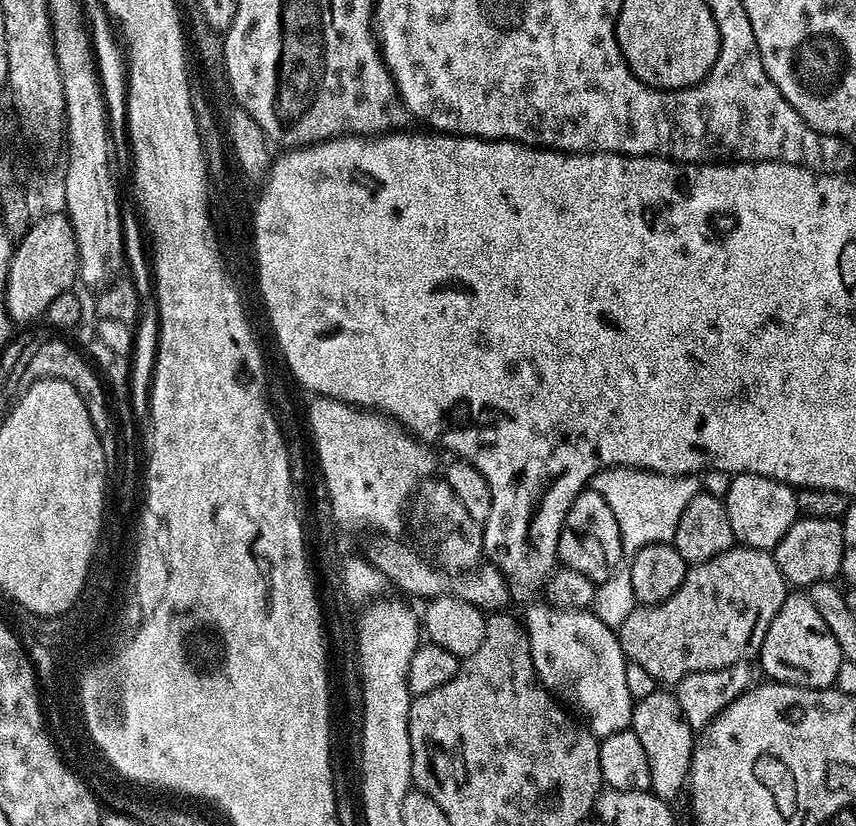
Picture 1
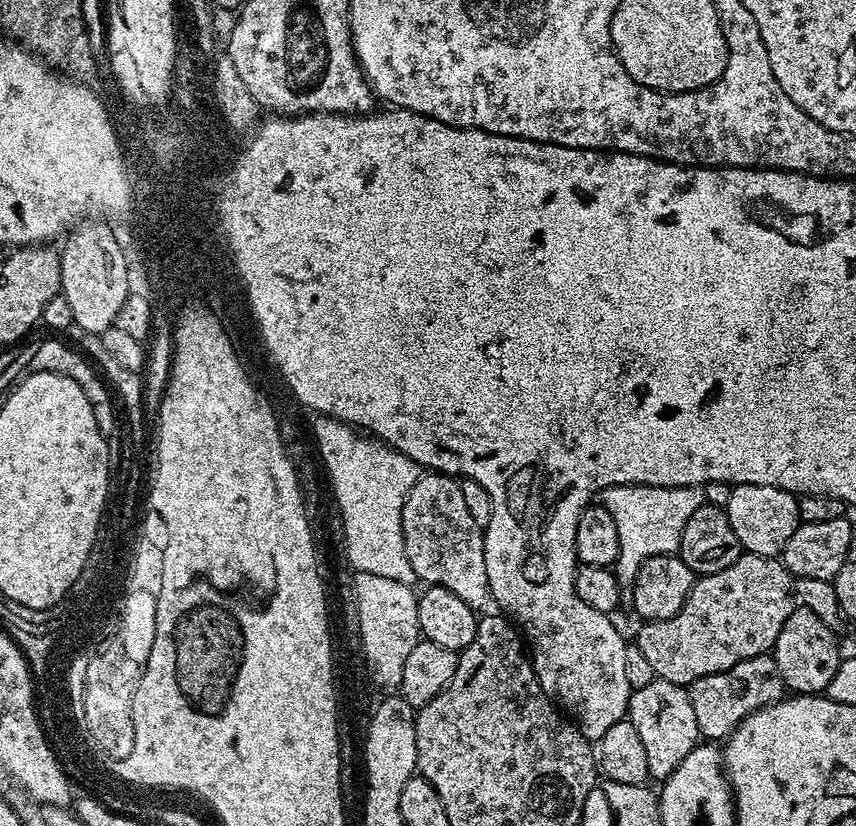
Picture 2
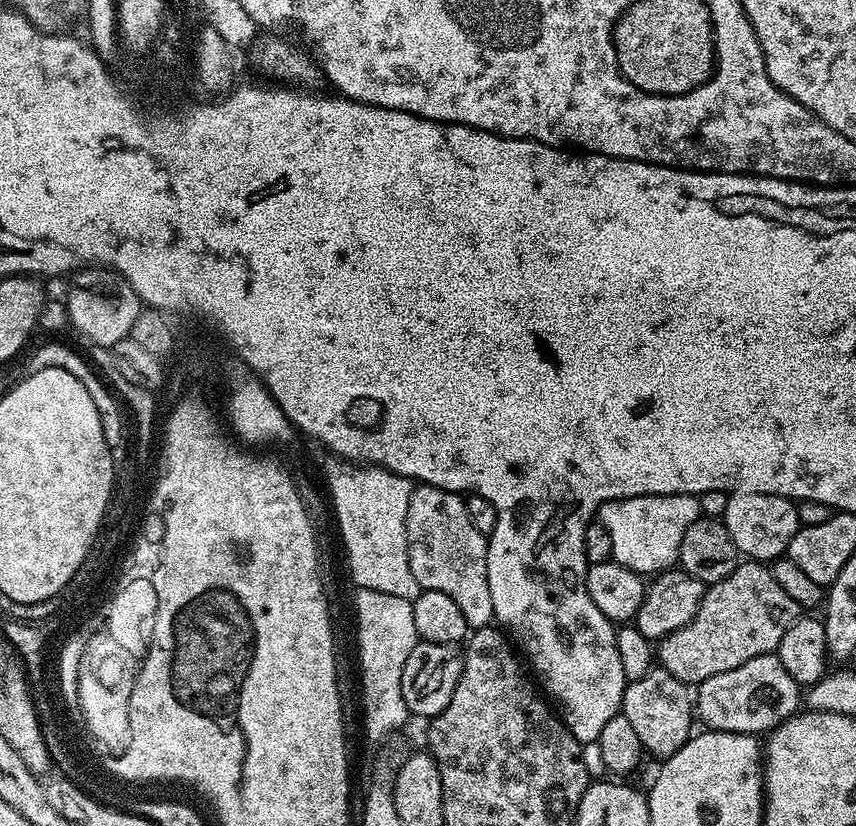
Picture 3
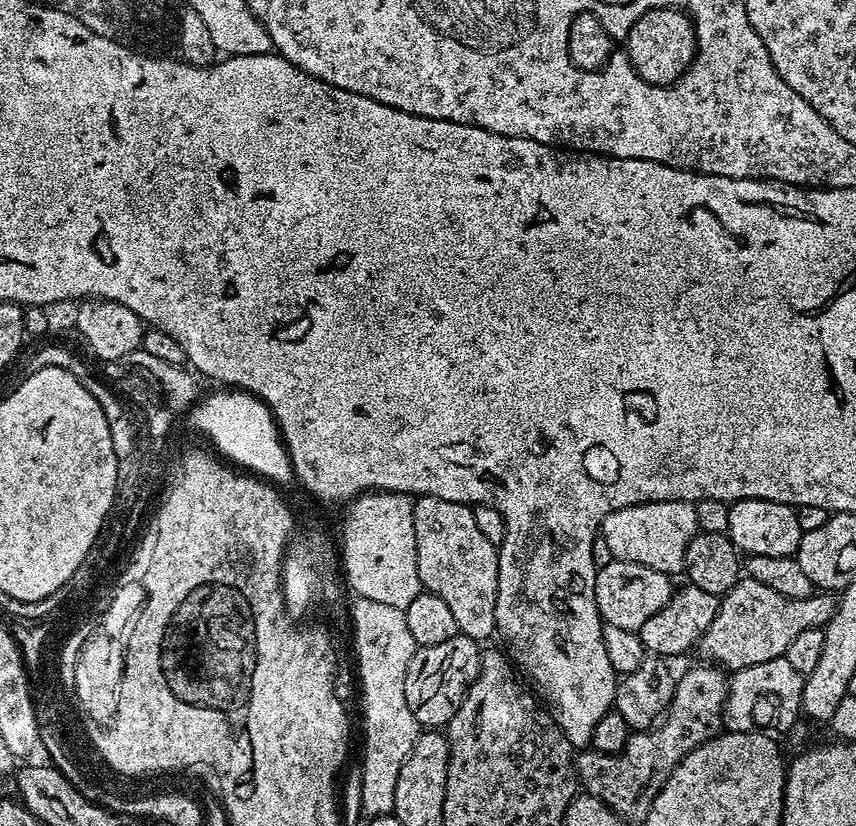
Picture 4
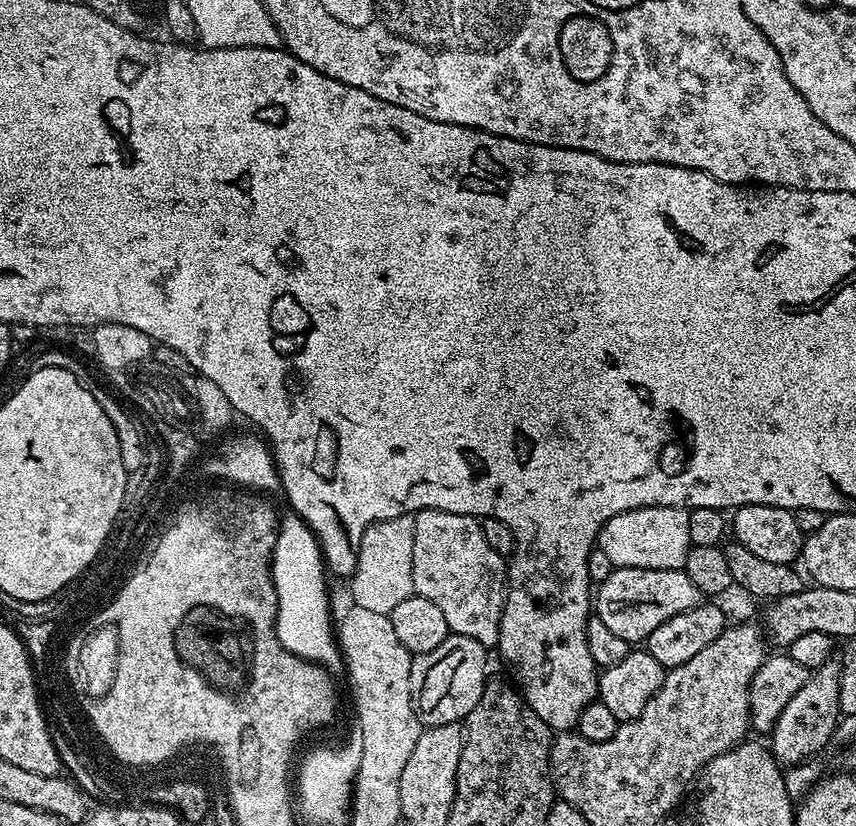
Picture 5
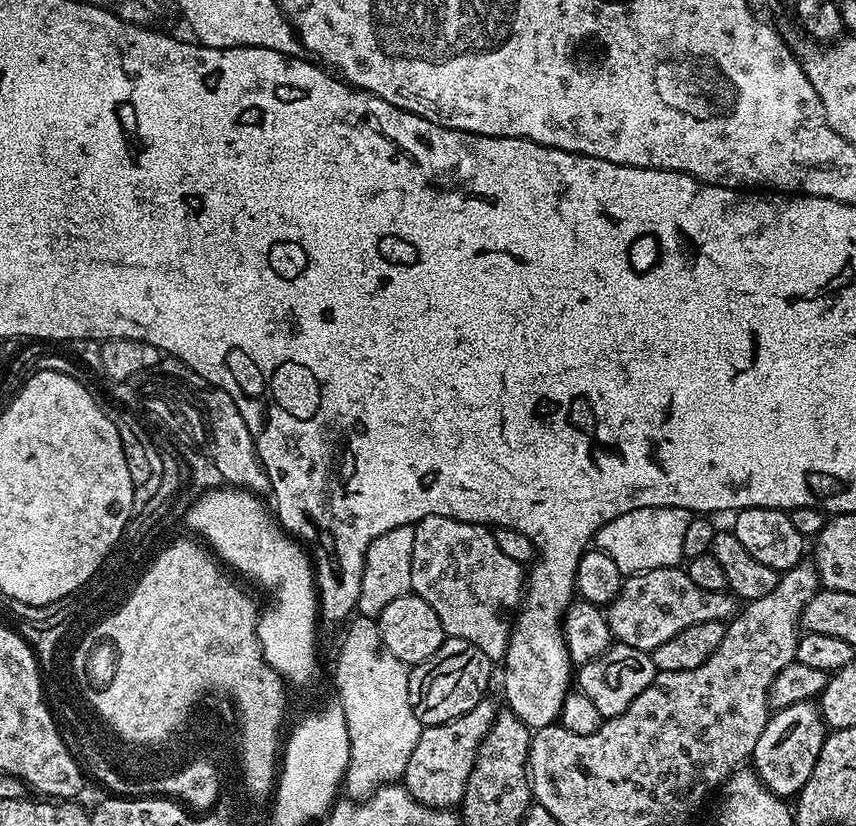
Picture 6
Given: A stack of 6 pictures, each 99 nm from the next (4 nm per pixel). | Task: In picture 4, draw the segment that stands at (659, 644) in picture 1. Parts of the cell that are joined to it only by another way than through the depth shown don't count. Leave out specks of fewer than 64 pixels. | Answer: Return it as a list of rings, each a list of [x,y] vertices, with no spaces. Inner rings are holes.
[[[742,578],[729,592],[720,597],[718,614],[714,614],[714,622],[710,622],[710,630],[702,634],[698,652],[704,655],[705,661],[732,672],[742,670],[746,666],[758,666],[758,662],[770,662],[774,658],[783,656],[790,642],[794,642],[794,638],[802,634],[802,630],[823,628],[828,624],[836,613],[836,601],[837,597],[832,594],[813,594],[810,598],[791,600],[778,594],[778,590],[770,590],[770,586],[762,586],[762,582]]]

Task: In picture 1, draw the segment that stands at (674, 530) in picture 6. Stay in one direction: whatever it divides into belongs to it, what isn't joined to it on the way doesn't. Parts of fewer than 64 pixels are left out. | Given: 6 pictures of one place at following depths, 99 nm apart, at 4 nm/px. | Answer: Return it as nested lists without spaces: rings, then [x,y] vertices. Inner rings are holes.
[[[604,468],[594,474],[590,488],[606,498],[614,514],[614,522],[618,522],[621,553],[630,558],[635,552],[642,550],[642,546],[672,541],[678,518],[682,518],[682,510],[690,506],[690,498],[702,491],[702,480],[696,474],[667,476],[647,472],[645,468]]]

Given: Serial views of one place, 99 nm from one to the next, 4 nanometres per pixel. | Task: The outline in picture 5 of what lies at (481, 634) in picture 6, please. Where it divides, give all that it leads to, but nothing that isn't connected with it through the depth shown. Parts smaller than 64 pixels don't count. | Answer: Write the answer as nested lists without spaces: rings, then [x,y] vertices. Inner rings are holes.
[[[422,510],[414,522],[414,593],[430,598],[446,617],[449,633],[474,638],[492,650],[500,639],[500,619],[508,582],[505,557],[492,549],[475,516]]]

